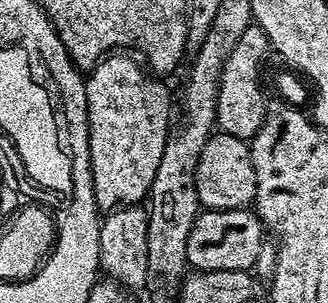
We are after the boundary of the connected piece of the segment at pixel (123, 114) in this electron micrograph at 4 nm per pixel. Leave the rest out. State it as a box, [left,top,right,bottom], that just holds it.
[85,53,173,213]

